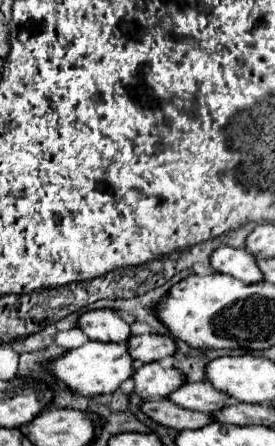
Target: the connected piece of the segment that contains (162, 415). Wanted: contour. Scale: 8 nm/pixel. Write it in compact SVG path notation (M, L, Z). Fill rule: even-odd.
M145 400L141 404L141 412L149 416L153 422L167 428L175 428L175 430L187 430L187 428L195 430L213 422L209 420L209 414L189 412L169 400Z

